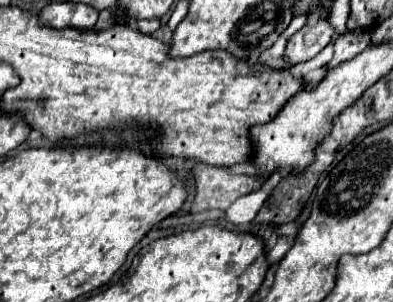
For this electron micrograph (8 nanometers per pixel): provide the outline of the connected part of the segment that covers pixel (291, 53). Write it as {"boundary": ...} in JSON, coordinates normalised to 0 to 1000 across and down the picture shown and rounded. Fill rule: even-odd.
{"boundary":[[[812,63],[807,83],[776,83],[735,129],[725,156],[730,209],[756,215],[796,195],[842,136],[842,123],[847,123],[847,89],[827,63]]]}

